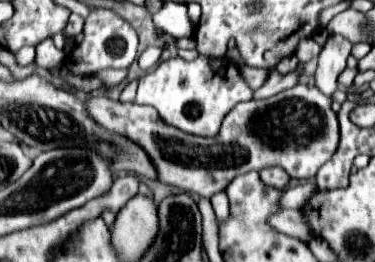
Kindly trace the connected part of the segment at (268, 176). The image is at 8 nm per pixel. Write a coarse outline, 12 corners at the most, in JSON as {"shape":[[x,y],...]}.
{"shape":[[278,166],[260,170],[266,186],[286,188],[290,176]]}

